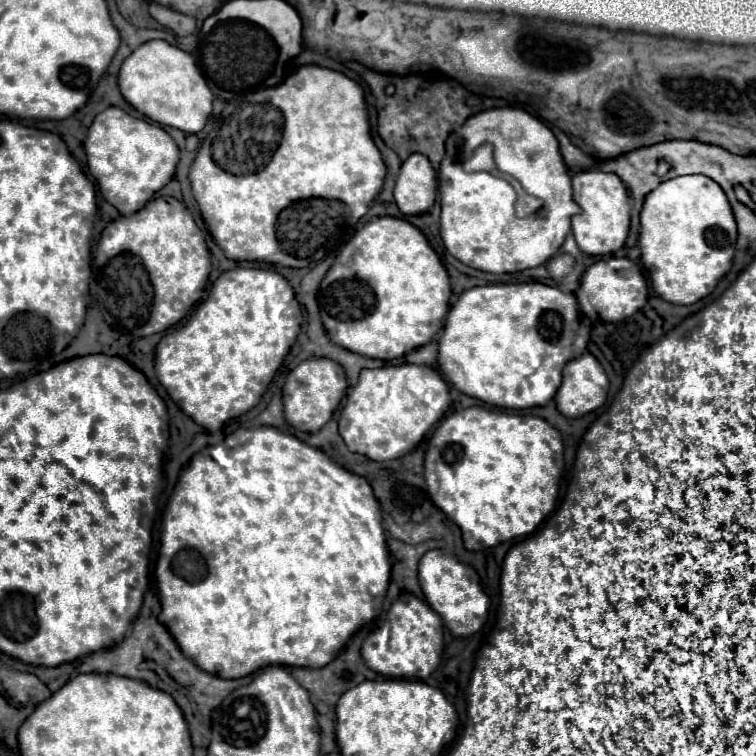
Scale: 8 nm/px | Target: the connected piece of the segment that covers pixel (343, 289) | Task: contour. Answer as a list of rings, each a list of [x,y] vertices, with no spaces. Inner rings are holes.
[[[377,217],[355,233],[321,281],[319,307],[333,343],[383,361],[427,345],[449,310],[449,275],[425,235],[397,217]]]

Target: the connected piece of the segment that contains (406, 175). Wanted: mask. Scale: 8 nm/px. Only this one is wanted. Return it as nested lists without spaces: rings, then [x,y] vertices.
[[[413,153],[401,165],[393,195],[403,215],[419,215],[433,205],[437,195],[437,179],[425,155]]]

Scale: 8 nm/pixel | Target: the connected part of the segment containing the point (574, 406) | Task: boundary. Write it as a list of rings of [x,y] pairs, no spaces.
[[[585,353],[565,365],[555,403],[565,417],[581,417],[605,403],[607,389],[609,381],[601,363],[591,353]]]

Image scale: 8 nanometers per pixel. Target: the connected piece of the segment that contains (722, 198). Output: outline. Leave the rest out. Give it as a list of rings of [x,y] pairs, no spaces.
[[[685,175],[663,181],[655,187],[643,203],[641,209],[641,231],[639,231],[639,249],[641,261],[649,273],[651,285],[659,297],[675,305],[693,305],[699,299],[707,297],[721,277],[731,269],[733,253],[737,243],[737,225],[723,189],[705,175]]]

